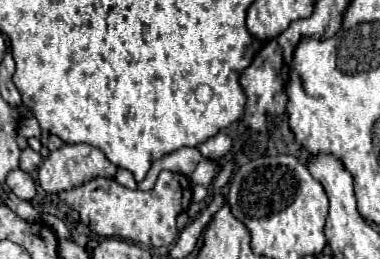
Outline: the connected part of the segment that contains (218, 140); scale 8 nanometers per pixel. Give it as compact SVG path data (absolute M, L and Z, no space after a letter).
M219 132L217 136L209 138L207 142L203 142L201 146L197 146L201 150L203 156L211 158L211 160L217 160L221 156L225 156L229 150L231 150L231 136L225 134L225 132Z

